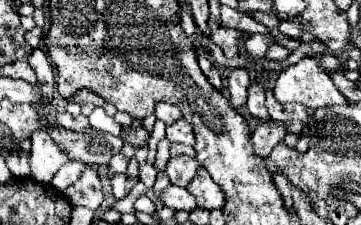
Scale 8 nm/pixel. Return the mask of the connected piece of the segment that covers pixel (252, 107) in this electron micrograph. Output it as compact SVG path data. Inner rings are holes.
M254 82L250 84L248 88L248 102L246 102L250 114L262 122L268 122L270 120L270 114L266 112L266 106L264 106L264 86Z

